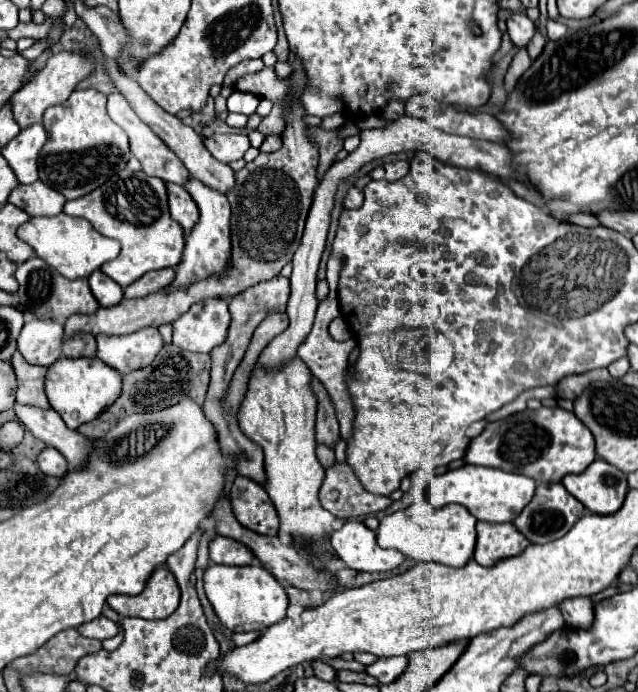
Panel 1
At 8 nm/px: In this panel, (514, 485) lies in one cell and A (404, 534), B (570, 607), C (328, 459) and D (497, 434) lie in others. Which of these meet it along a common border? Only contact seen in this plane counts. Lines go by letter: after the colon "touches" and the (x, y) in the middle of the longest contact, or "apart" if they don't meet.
A: touches (452, 503)
B: apart
C: apart
D: touches (504, 470)

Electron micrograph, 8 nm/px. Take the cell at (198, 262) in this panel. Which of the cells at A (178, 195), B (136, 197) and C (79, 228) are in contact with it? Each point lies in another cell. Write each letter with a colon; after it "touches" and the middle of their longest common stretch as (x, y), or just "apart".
A: touches (195, 205)
B: touches (182, 253)
C: apart

